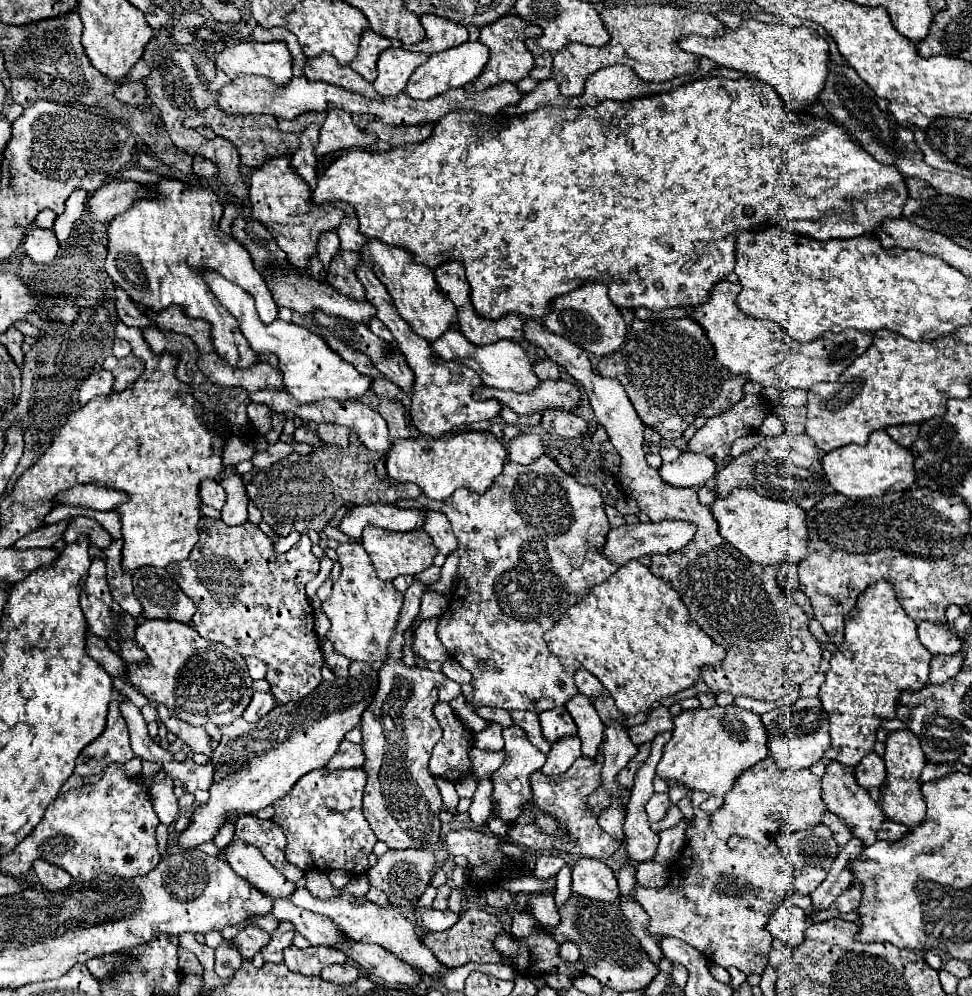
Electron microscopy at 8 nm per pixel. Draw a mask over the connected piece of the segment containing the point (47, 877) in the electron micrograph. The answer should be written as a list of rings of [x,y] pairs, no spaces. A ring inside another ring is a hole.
[[[38,859],[34,865],[34,871],[42,883],[44,889],[48,891],[60,891],[60,889],[66,889],[70,883],[72,883],[72,875],[68,875],[64,869],[48,863],[48,861],[42,861]]]

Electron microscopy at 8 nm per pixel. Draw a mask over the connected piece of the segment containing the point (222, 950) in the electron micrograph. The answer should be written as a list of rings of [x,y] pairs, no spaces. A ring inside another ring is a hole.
[[[224,939],[216,949],[214,949],[214,953],[216,953],[216,973],[218,973],[218,977],[222,977],[222,979],[230,979],[232,975],[234,975],[234,971],[240,967],[240,963],[242,963],[242,957],[238,955],[238,951],[236,951],[236,947],[232,947],[232,941],[228,941],[228,939]]]

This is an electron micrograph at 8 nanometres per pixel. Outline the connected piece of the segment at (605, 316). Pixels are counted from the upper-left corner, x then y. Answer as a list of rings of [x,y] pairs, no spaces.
[[[586,283],[572,293],[558,297],[552,303],[552,311],[542,321],[552,333],[560,333],[564,339],[594,355],[610,355],[626,339],[626,323],[620,311],[612,305],[608,287],[604,287],[604,283]]]

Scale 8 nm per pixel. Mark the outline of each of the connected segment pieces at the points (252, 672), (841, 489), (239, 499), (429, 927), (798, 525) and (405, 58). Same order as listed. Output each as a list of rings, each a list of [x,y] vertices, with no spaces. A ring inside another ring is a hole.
[[[244,657],[244,661],[246,661],[246,667],[248,667],[248,675],[254,681],[264,679],[264,675],[266,675],[266,665],[264,663],[260,663],[256,657]]]
[[[874,431],[866,445],[846,445],[842,449],[826,453],[822,467],[834,491],[850,499],[880,497],[886,491],[902,491],[912,487],[916,479],[912,451],[898,445],[886,431]]]
[[[242,461],[236,465],[236,475],[232,475],[232,479],[224,479],[222,487],[226,491],[226,505],[222,507],[222,521],[226,525],[242,525],[248,521],[248,495],[246,495],[246,487],[242,483],[242,477],[246,473],[250,473],[254,469],[254,465],[250,461]]]
[[[428,909],[428,911],[422,913],[422,927],[424,927],[426,931],[446,931],[446,929],[450,929],[456,921],[458,921],[458,915],[452,913],[450,909],[444,909],[444,911]]]
[[[736,489],[728,497],[714,501],[712,515],[720,525],[720,535],[750,561],[760,565],[782,565],[800,563],[808,555],[806,511],[796,503],[760,497],[750,489]]]
[[[402,47],[386,49],[378,59],[378,77],[372,83],[382,97],[396,97],[404,91],[408,77],[416,67],[428,61],[428,53],[412,53]]]

